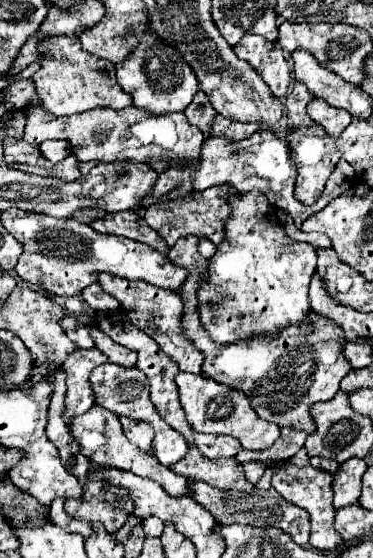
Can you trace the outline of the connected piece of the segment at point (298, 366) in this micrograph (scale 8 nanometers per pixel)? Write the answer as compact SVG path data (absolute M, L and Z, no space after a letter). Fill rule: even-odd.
M184 236L180 238L168 252L168 258L172 264L188 270L188 280L184 280L182 288L178 290L180 298L184 300L184 316L180 324L180 332L204 354L202 374L216 380L218 384L224 384L228 388L236 388L244 392L256 410L256 414L264 420L276 420L280 426L286 424L288 416L284 418L284 412L290 412L300 406L308 408L318 400L332 400L332 396L338 392L340 380L350 372L350 364L346 362L342 354L344 332L332 324L330 320L310 312L310 326L290 326L280 336L274 338L250 338L250 342L236 342L226 344L220 348L220 344L214 344L208 334L202 330L198 322L196 312L196 290L200 286L200 272L204 272L208 260L200 256L198 252L198 238L196 236Z

